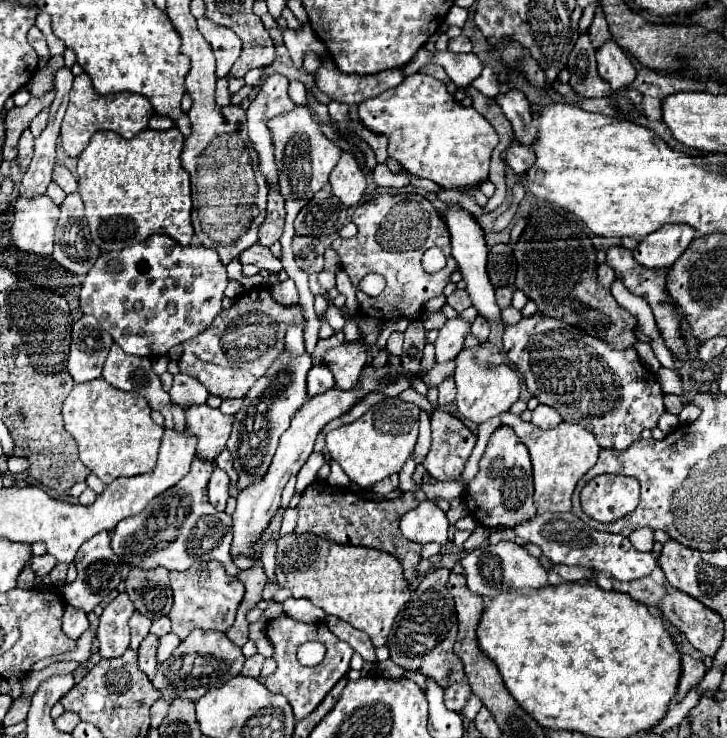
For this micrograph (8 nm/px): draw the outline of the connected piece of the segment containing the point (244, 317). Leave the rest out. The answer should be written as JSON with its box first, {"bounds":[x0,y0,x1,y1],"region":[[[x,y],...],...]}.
{"bounds":[178,285,304,399],"region":[[[260,285],[252,287],[238,297],[230,309],[220,311],[220,315],[202,335],[182,343],[184,353],[178,361],[180,371],[196,377],[212,395],[218,395],[220,399],[242,397],[284,349],[284,335],[290,325],[304,327],[300,307],[278,305],[270,297],[270,289]]]}

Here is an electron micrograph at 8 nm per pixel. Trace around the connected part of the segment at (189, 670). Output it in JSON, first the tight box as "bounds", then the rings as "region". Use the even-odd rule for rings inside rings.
{"bounds":[152,631,244,701],"region":[[[192,631],[174,651],[174,655],[158,667],[158,673],[152,681],[152,685],[162,691],[166,699],[184,697],[190,701],[198,701],[202,695],[206,695],[214,687],[222,687],[232,677],[240,675],[244,667],[244,655],[240,647],[234,647],[230,639],[226,639],[224,633],[218,631]]]}

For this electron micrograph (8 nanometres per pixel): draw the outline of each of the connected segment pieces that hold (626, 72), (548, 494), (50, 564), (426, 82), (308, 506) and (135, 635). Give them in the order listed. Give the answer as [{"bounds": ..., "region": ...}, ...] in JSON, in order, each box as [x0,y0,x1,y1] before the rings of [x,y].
[{"bounds":[596,39,636,91],"region":[[[610,39],[596,51],[598,75],[610,83],[614,91],[626,89],[636,79],[636,69],[624,51]]]},{"bounds":[500,413,600,513],"region":[[[506,413],[500,415],[502,425],[508,425],[514,429],[518,439],[528,447],[534,467],[534,505],[538,513],[556,513],[556,511],[570,511],[570,497],[576,487],[576,483],[582,479],[582,475],[588,473],[598,461],[600,445],[596,437],[574,423],[560,423],[554,429],[538,429],[534,423],[526,423],[520,417]]]},{"bounds":[32,555,56,577],"region":[[[42,555],[42,557],[34,557],[32,559],[32,571],[36,577],[42,577],[42,575],[48,575],[56,565],[56,559],[52,555]]]},{"bounds":[358,75,498,189],"region":[[[410,75],[402,85],[360,103],[358,115],[368,131],[388,137],[388,155],[420,179],[430,179],[442,189],[456,189],[488,175],[498,133],[474,107],[458,103],[434,77]]]},{"bounds":[294,481,422,581],"region":[[[314,481],[310,483],[298,503],[298,521],[294,527],[294,533],[314,533],[322,539],[330,539],[334,543],[342,545],[362,545],[380,549],[386,553],[392,553],[398,557],[406,581],[416,579],[416,565],[422,559],[420,549],[422,545],[410,543],[404,539],[404,535],[398,529],[398,523],[402,515],[406,515],[410,509],[416,509],[418,501],[414,493],[402,493],[398,499],[392,501],[368,501],[362,495],[356,495],[354,491],[348,491],[346,487],[334,487],[328,481]]]},{"bounds":[130,615,152,649],"region":[[[132,615],[130,617],[130,631],[132,631],[132,641],[130,641],[130,649],[138,649],[140,647],[140,643],[142,643],[142,639],[148,635],[148,631],[150,631],[150,625],[152,625],[152,621],[150,619],[146,619],[144,615]]]}]

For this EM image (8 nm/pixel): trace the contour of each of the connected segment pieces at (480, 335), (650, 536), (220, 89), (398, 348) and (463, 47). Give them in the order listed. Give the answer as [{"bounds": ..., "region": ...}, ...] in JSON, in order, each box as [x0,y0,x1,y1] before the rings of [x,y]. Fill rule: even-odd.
[{"bounds":[472,317,490,341],"region":[[[476,317],[476,321],[472,323],[472,335],[476,337],[476,339],[480,339],[480,341],[488,341],[488,333],[490,333],[490,325],[488,325],[488,321],[484,319],[484,317]]]},{"bounds":[630,527,654,551],"region":[[[640,527],[630,535],[630,541],[634,547],[646,547],[646,551],[652,551],[654,543],[654,531],[650,527]]]},{"bounds":[216,79,230,107],"region":[[[218,79],[218,83],[216,83],[216,103],[220,107],[228,105],[230,103],[228,95],[230,95],[230,91],[228,91],[228,79]]]},{"bounds":[386,333,404,355],"region":[[[392,333],[388,339],[388,345],[386,345],[386,351],[390,355],[400,355],[402,353],[402,341],[404,341],[402,333]]]},{"bounds":[448,35,472,53],"region":[[[458,35],[458,37],[450,39],[448,51],[452,51],[452,53],[470,53],[472,51],[472,43],[470,43],[470,39],[466,35]]]}]

